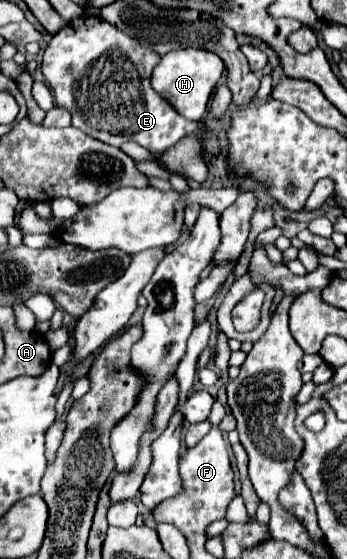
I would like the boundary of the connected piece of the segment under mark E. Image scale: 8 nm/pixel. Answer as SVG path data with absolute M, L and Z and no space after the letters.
M79 16L53 36L43 54L41 72L45 76L45 82L53 90L57 106L67 106L73 116L73 126L77 126L85 134L111 146L121 146L133 140L151 152L163 152L165 148L179 142L185 134L197 132L199 122L183 118L163 96L155 94L155 90L151 88L151 72L159 60L159 54L147 50L145 46L139 46L139 42L135 42L103 18Z

